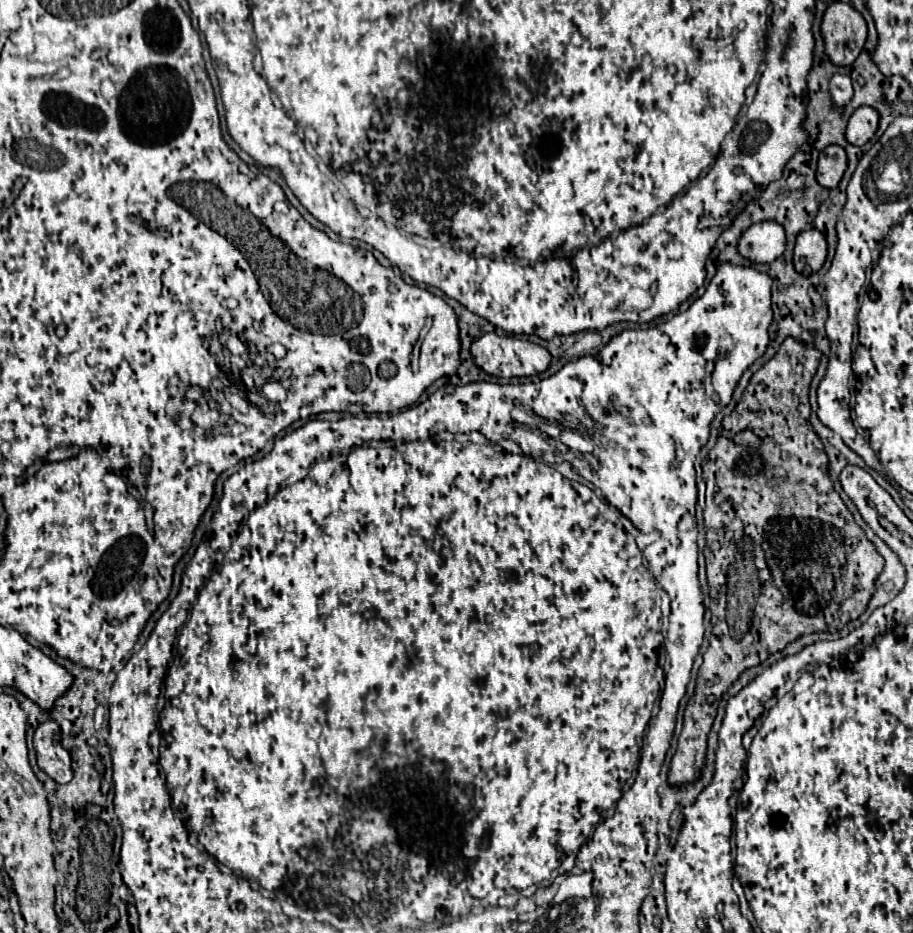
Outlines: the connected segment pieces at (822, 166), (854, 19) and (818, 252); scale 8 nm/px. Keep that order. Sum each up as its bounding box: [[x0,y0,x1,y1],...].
[[816,145,848,189],[822,1,866,67],[794,229,828,275]]

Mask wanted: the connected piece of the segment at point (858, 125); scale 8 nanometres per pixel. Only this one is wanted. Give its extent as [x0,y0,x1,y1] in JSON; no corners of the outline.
[846,107,878,145]

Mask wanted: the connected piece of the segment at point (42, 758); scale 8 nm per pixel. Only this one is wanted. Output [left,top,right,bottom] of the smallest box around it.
[34,731,72,783]

